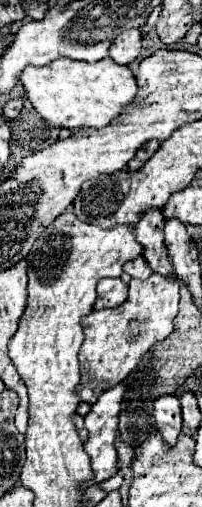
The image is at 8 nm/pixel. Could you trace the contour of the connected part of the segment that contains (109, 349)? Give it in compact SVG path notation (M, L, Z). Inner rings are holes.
M152 273L144 281L132 279L128 285L126 303L122 303L120 307L108 309L108 311L92 311L88 317L82 319L86 339L78 353L80 391L76 387L76 395L80 397L80 401L86 401L92 405L106 389L126 379L126 375L138 365L142 355L154 343L166 339L172 333L174 317L178 315L180 285L182 281L178 277L164 277L160 273Z

